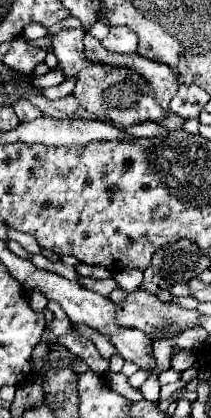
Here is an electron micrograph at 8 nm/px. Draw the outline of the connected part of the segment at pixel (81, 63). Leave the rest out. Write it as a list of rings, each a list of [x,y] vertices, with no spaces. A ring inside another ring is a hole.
[[[66,30],[52,36],[52,48],[60,62],[58,68],[66,74],[66,78],[76,78],[74,96],[86,110],[96,114],[100,120],[114,122],[116,126],[132,126],[144,120],[162,120],[166,116],[166,110],[156,104],[148,82],[138,72],[130,68],[118,68],[86,60],[82,38],[82,30]]]

